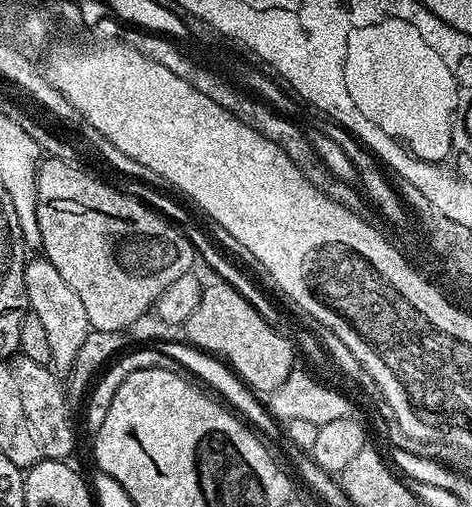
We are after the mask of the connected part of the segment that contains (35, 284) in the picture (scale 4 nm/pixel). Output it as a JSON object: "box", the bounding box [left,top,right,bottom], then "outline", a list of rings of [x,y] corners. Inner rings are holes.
{"box":[24,258,89,374],"outline":[[[47,258],[40,260],[29,259],[24,266],[24,290],[28,294],[28,308],[42,318],[42,326],[46,330],[46,335],[50,342],[50,365],[53,372],[57,374],[67,374],[74,366],[74,358],[78,358],[78,349],[82,342],[86,342],[89,334],[88,319],[86,310],[82,307],[82,302],[70,286],[54,270],[54,266]]]}

